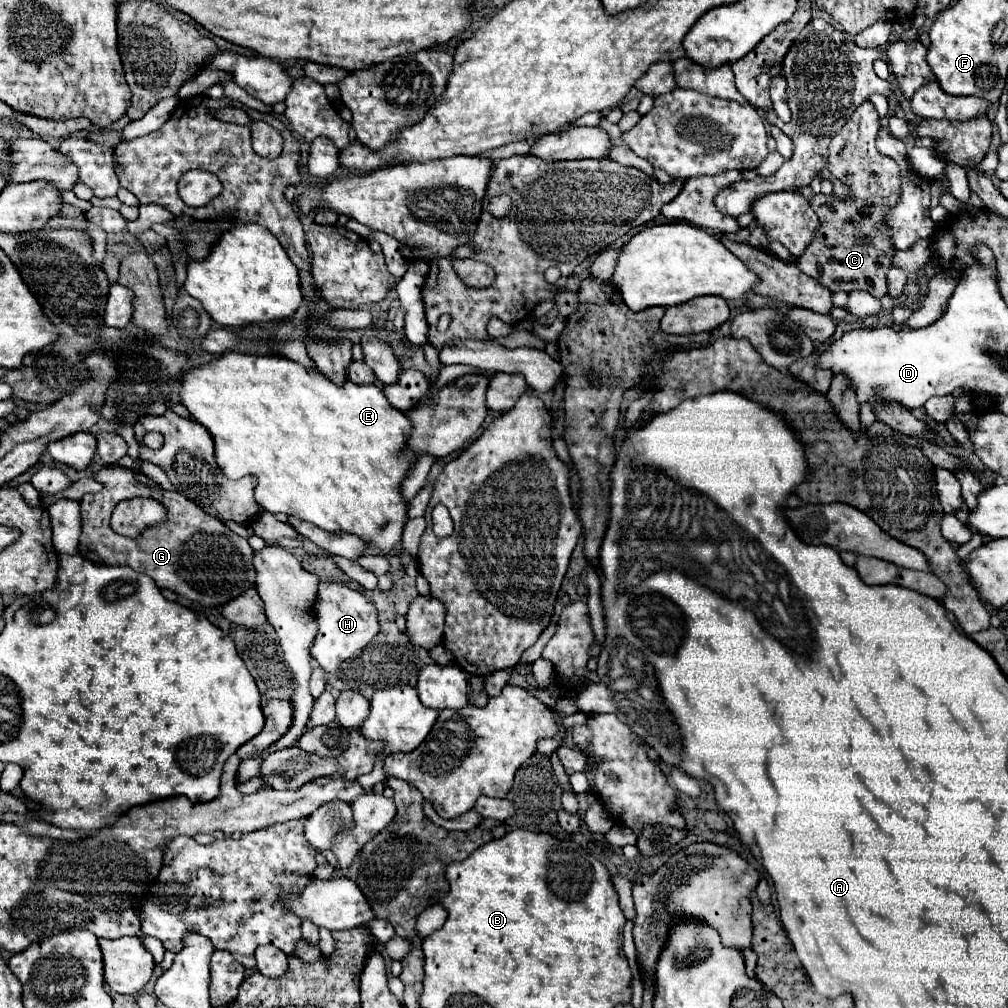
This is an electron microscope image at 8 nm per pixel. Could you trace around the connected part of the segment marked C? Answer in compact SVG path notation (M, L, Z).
M863 101L859 105L859 109L855 109L851 119L843 125L843 129L831 139L827 169L831 171L833 177L837 177L841 183L845 183L851 189L851 195L845 201L835 199L835 195L829 195L829 197L815 195L811 199L811 207L817 213L821 227L815 233L809 247L805 249L805 253L799 257L797 267L805 275L817 279L829 291L847 291L849 293L855 289L863 289L863 291L871 293L873 297L881 299L887 293L885 277L887 277L887 271L891 269L891 261L893 261L893 253L895 253L895 249L889 241L889 227L881 219L885 215L885 209L895 207L895 201L899 199L901 181L899 181L899 165L895 165L895 161L891 161L889 157L881 155L875 147L877 131L879 131L877 109L873 107L871 101Z

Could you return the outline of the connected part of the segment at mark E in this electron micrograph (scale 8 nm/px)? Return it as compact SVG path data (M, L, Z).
M231 351L231 353L223 353L221 357L205 363L197 369L187 371L183 375L183 381L181 381L179 399L187 407L189 415L211 433L213 443L215 443L215 463L221 469L221 473L225 477L231 477L231 479L239 479L243 475L257 477L255 495L257 495L257 503L265 511L269 511L273 515L293 515L293 517L299 517L303 521L309 521L309 523L313 523L325 531L353 533L353 535L361 537L365 543L377 547L385 555L391 555L395 545L401 541L403 525L407 521L407 505L401 497L401 483L415 465L415 455L405 449L405 437L407 437L407 433L411 433L411 423L407 421L403 411L391 409L391 405L387 403L387 399L383 397L379 387L355 385L351 381L345 381L343 385L335 385L321 371L309 369L309 367L299 365L287 357L281 357L281 355L245 355L245 353L233 353Z

